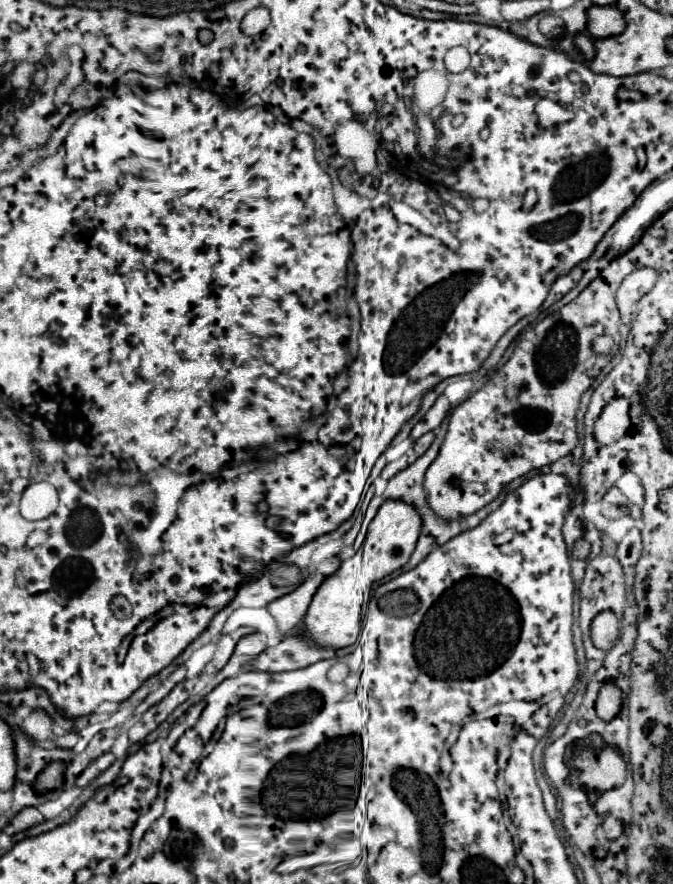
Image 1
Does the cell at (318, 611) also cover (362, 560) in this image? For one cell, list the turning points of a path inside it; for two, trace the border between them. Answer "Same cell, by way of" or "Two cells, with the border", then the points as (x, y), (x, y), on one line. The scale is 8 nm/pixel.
Same cell, by way of (348, 587)

